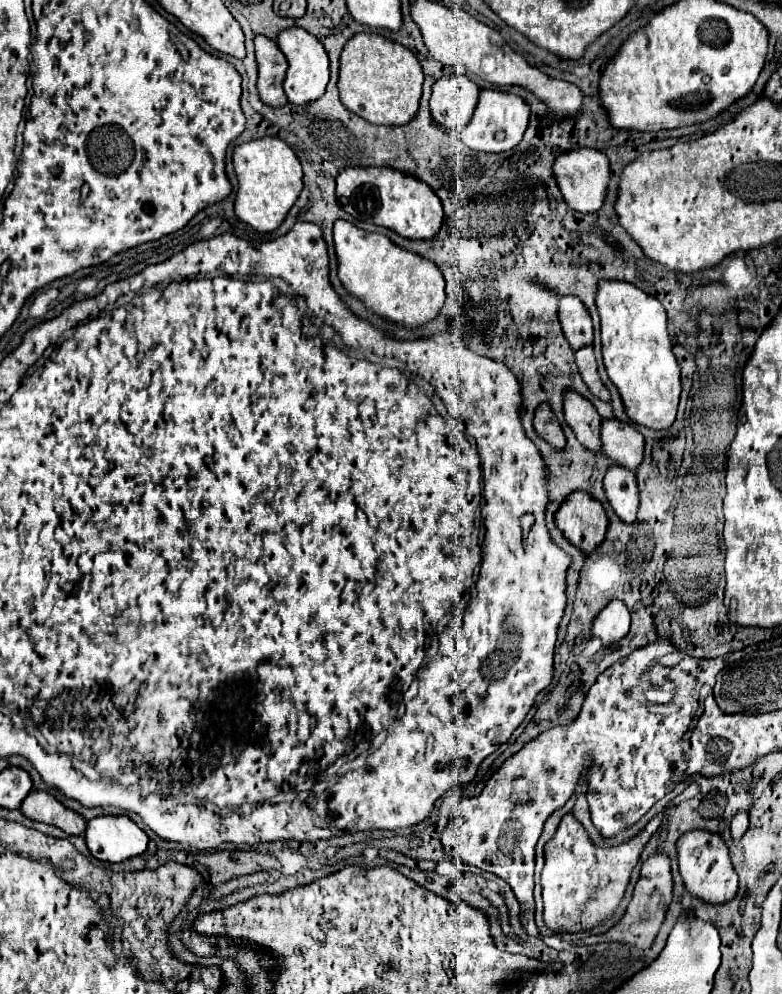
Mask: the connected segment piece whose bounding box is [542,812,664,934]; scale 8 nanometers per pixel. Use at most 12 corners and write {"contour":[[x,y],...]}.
{"contour":[[566,814],[544,846],[544,922],[582,932],[620,904],[658,830],[596,846]]}

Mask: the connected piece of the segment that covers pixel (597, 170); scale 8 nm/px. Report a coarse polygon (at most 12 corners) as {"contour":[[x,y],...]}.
{"contour":[[592,148],[560,152],[554,178],[576,212],[596,212],[610,180]]}

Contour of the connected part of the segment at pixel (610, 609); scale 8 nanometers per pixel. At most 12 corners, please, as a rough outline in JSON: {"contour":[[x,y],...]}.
{"contour":[[612,600],[594,620],[604,646],[630,630],[630,610]]}

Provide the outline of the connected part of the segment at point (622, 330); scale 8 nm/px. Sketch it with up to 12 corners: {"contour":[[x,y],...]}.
{"contour":[[596,290],[602,356],[632,422],[676,420],[680,366],[660,300]]}

